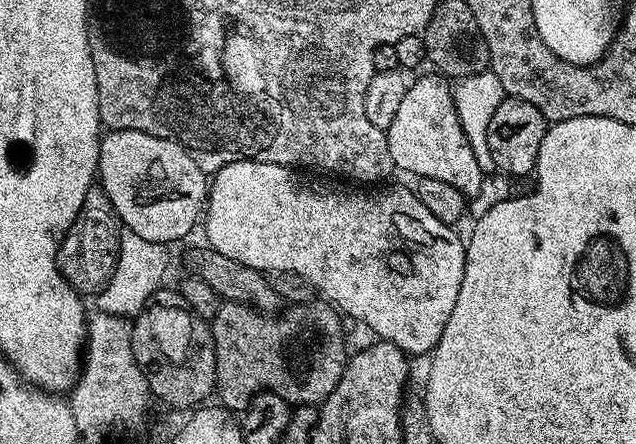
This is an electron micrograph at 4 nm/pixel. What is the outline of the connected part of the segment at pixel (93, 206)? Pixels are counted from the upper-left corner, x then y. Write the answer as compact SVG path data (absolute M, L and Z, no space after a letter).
M91 186L57 253L59 271L79 293L94 295L109 284L119 254L121 230L121 221L115 216L106 193L101 186Z

